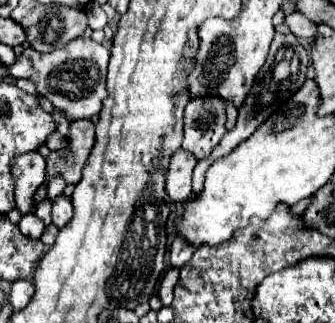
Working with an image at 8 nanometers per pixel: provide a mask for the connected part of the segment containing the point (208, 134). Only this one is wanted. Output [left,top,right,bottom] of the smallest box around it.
[182,97,226,159]

